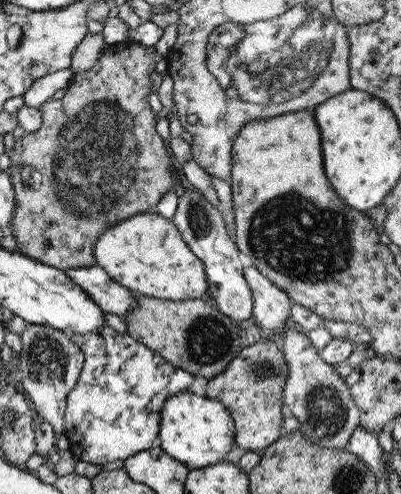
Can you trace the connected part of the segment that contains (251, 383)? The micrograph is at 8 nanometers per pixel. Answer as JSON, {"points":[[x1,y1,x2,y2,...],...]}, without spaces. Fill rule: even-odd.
{"points":[[270,341,244,346,236,354,222,373,207,381,204,393,219,401,233,419,234,445,244,451,261,451,282,435,282,386,288,377,285,360,280,347,270,349]]}

